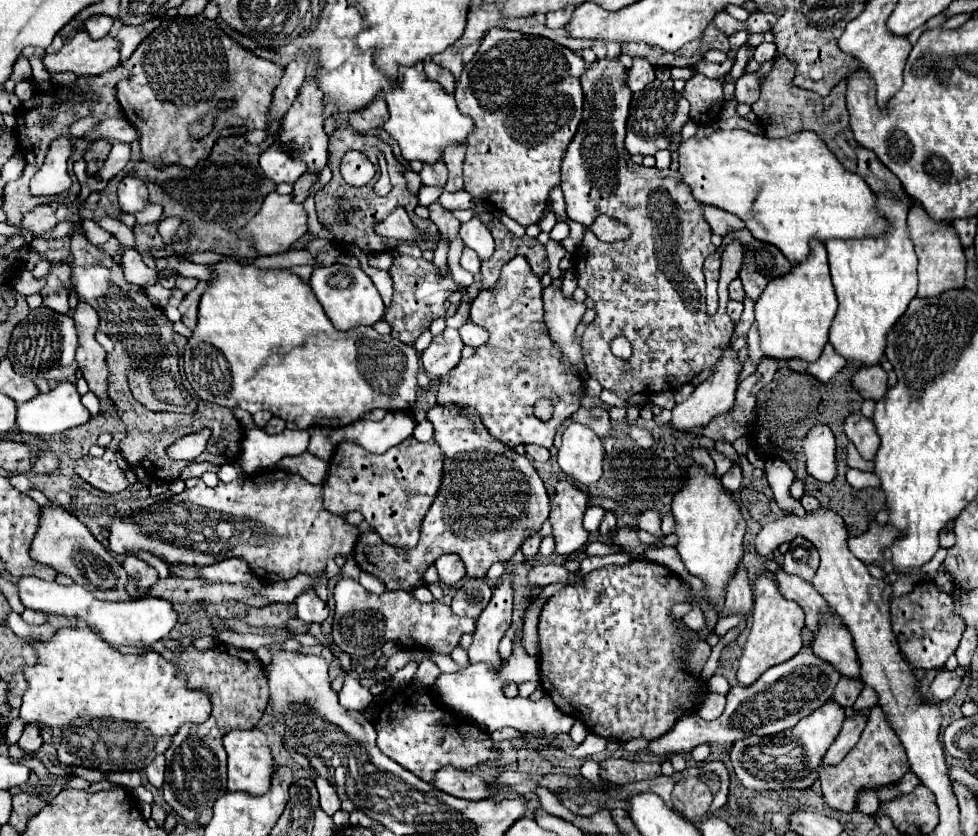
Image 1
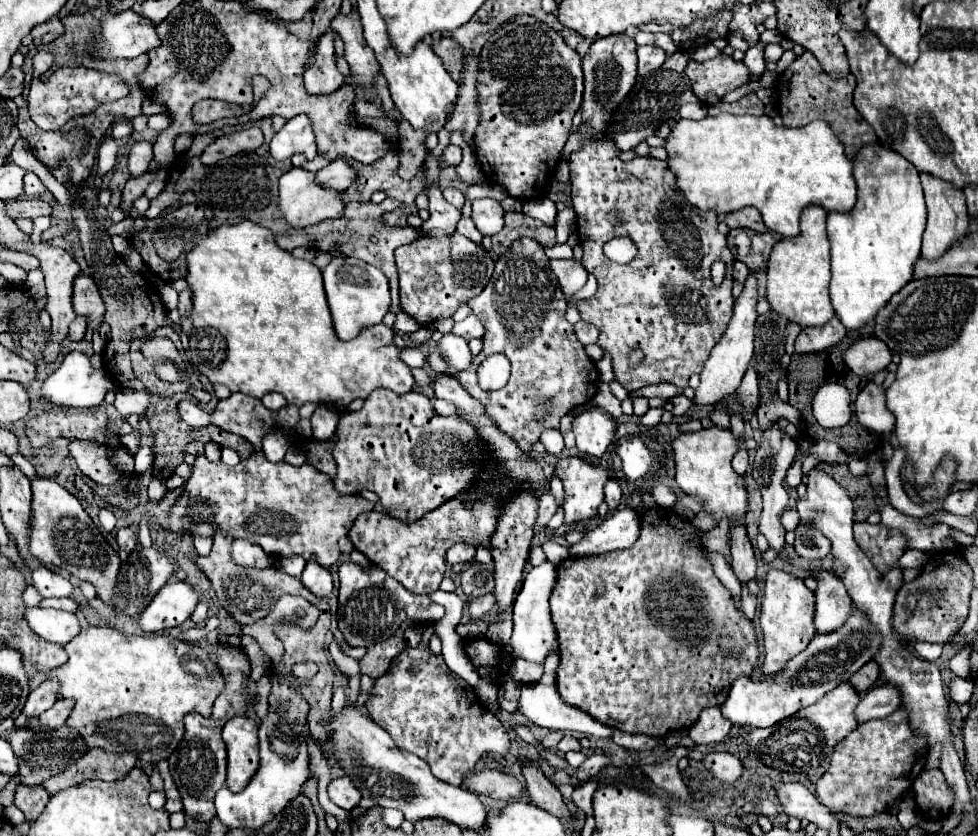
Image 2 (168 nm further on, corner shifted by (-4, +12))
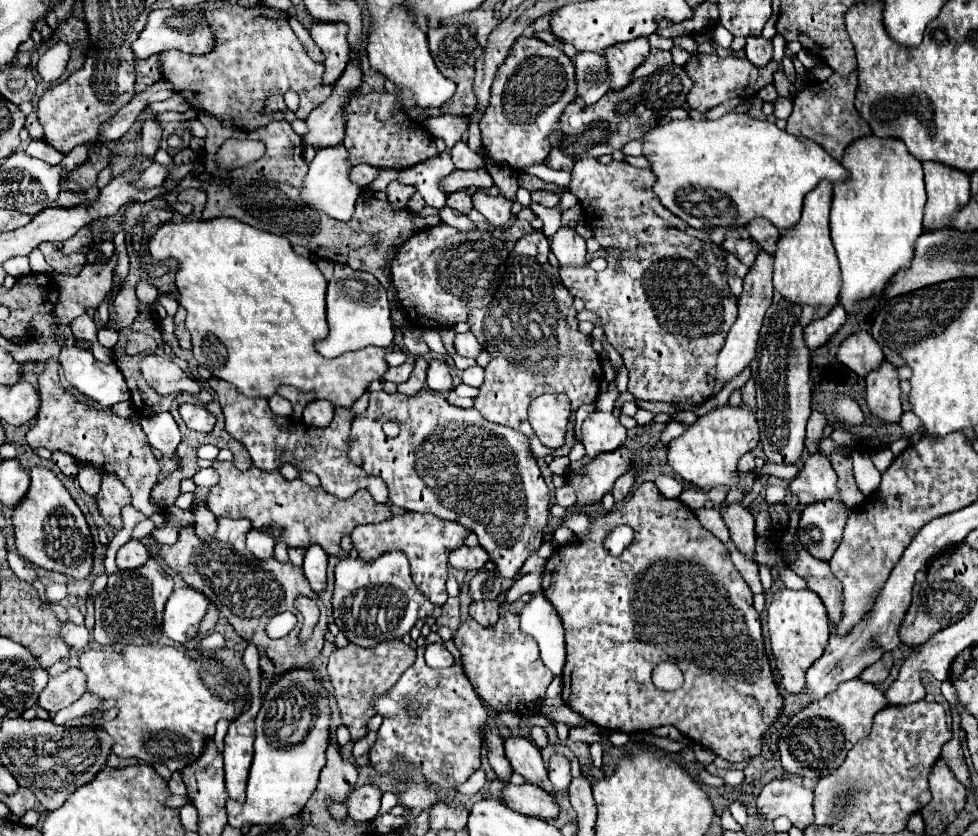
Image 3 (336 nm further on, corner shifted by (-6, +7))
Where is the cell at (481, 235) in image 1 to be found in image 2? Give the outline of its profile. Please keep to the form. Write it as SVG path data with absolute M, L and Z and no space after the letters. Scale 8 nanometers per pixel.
M474 199L472 201L472 221L484 237L492 237L500 233L500 229L504 227L502 215L504 215L504 209L500 207L496 199Z

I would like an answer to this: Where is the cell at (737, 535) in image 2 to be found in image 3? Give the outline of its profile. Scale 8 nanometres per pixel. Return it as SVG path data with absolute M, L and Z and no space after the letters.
M734 502L734 504L720 504L720 514L730 530L732 542L748 558L754 558L756 534L754 534L754 516L750 514L750 510L740 502Z

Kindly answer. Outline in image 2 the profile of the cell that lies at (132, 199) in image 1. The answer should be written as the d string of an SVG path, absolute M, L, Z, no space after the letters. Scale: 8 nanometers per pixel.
M138 141L134 143L134 147L130 149L130 157L128 157L128 171L130 177L142 177L144 173L148 173L148 165L152 161L152 145L146 141Z

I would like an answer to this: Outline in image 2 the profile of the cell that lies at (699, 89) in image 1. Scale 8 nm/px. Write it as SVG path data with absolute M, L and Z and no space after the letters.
M718 55L704 63L688 61L686 75L692 81L694 95L702 101L702 105L710 107L720 103L726 93L744 85L750 73L742 61L734 61L728 55Z

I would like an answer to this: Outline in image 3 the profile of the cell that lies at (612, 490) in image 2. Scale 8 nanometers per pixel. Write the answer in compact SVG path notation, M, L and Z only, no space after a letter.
M630 470L630 472L622 474L622 476L616 480L614 490L612 490L614 500L616 500L616 502L622 502L622 500L628 496L628 492L630 492L630 488L632 488L632 486L634 486L634 472Z

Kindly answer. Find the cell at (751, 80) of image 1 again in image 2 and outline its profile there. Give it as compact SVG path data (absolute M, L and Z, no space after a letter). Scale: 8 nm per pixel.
M756 43L754 47L750 47L744 55L744 61L742 61L752 75L762 75L766 71L766 61L764 61L764 43Z

